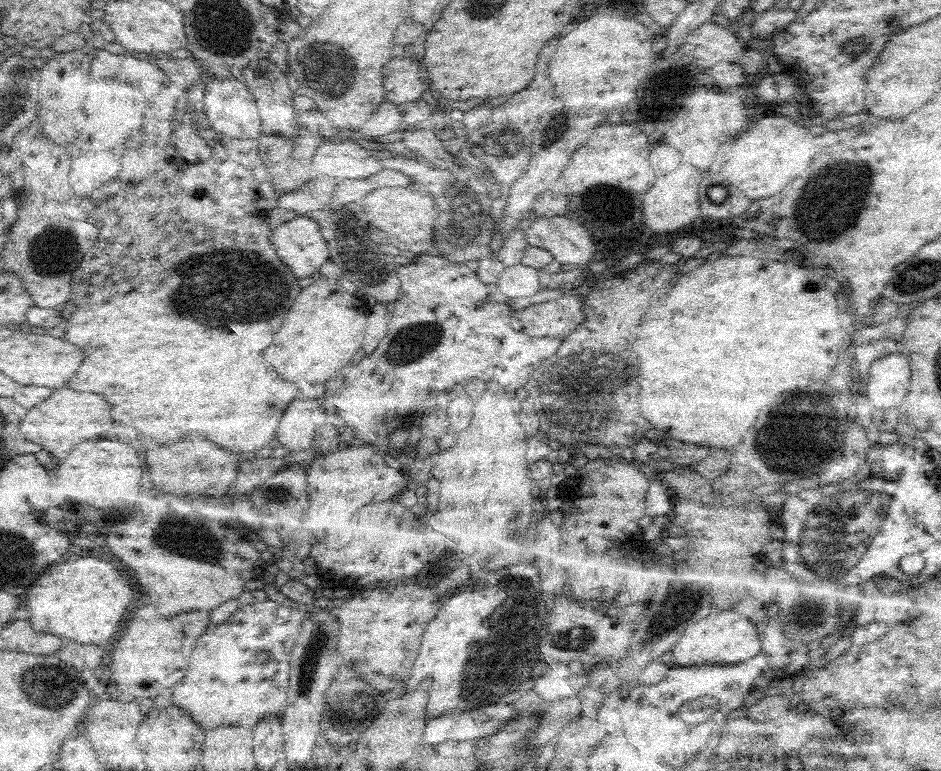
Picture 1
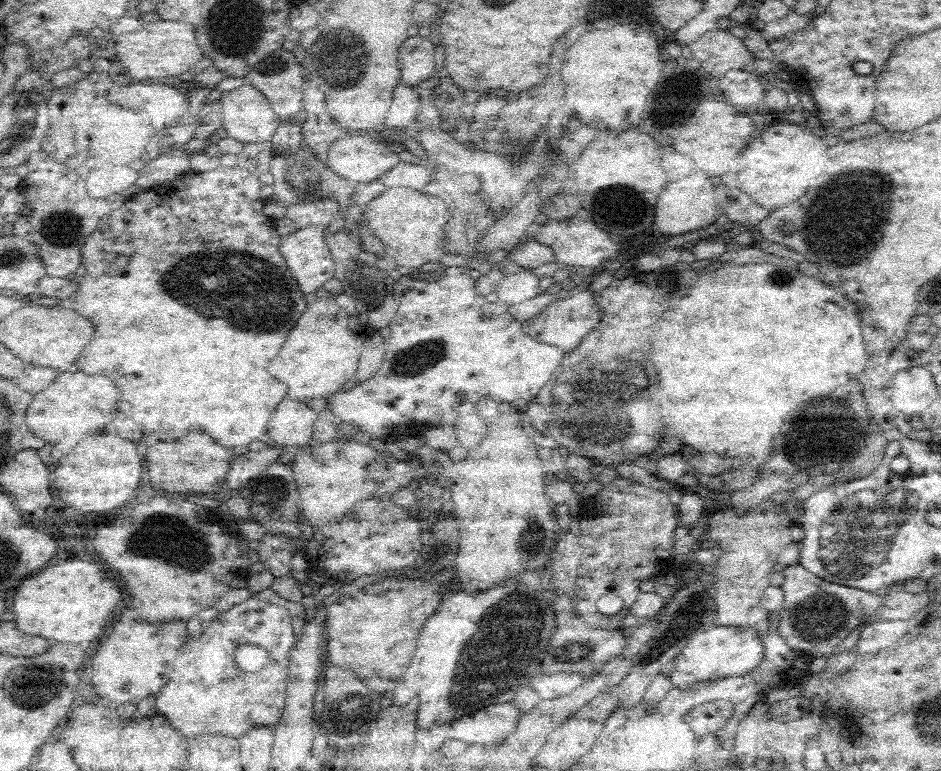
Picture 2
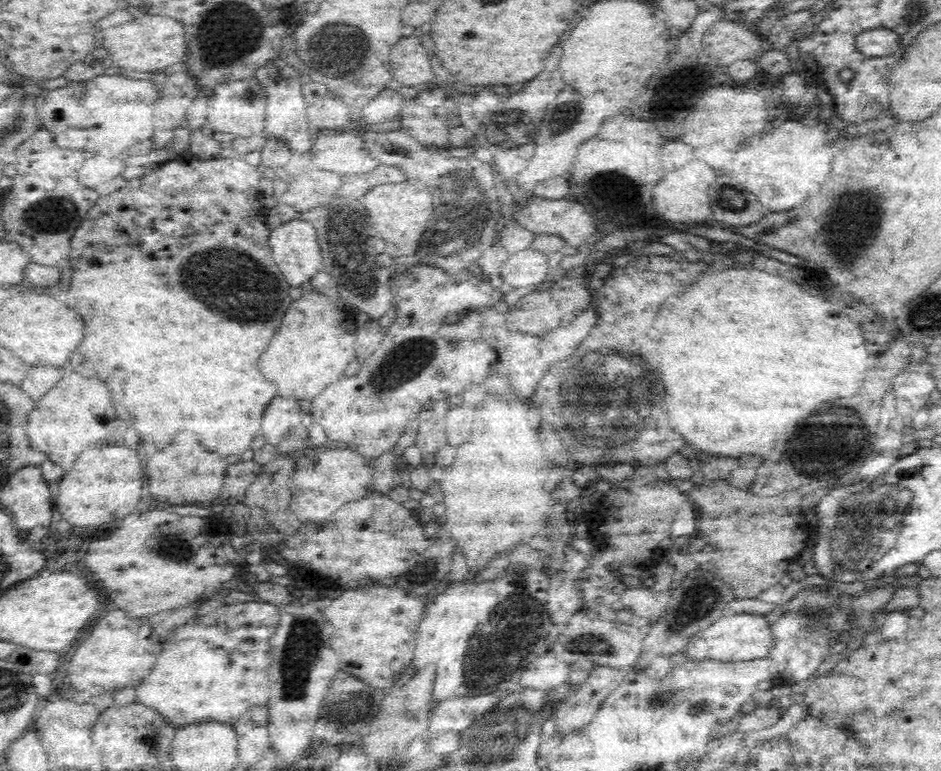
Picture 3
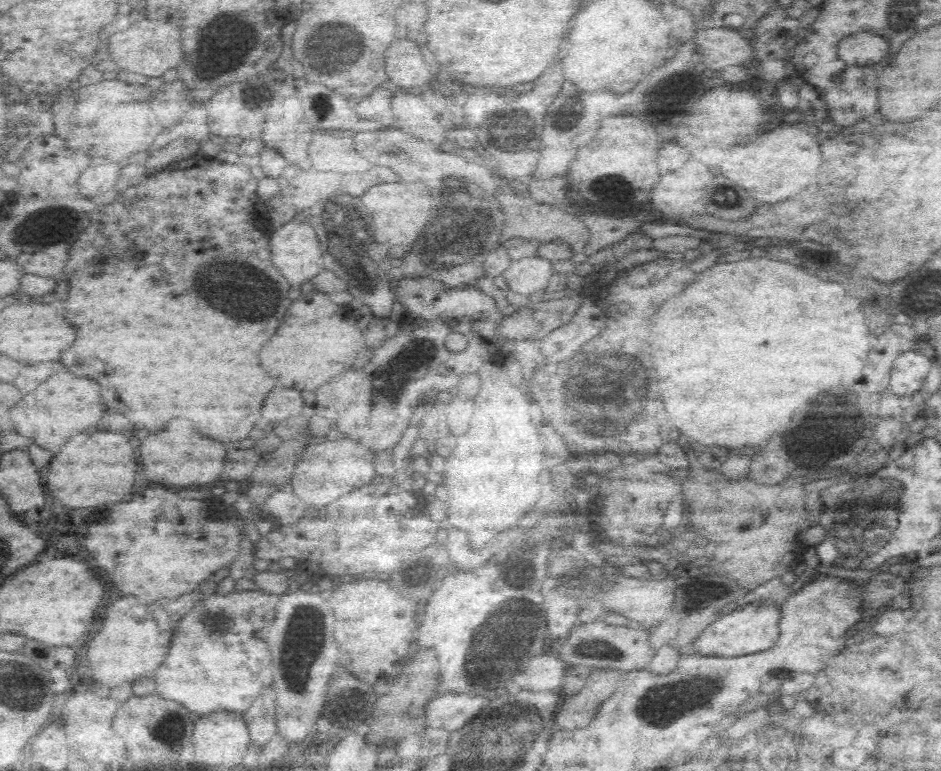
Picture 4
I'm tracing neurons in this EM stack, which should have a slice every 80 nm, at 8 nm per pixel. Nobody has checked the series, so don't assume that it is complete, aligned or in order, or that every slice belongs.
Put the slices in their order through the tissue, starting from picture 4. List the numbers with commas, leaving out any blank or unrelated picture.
4, 3, 1, 2

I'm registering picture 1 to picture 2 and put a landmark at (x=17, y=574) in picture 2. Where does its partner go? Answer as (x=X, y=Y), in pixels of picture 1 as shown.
(x=36, y=571)

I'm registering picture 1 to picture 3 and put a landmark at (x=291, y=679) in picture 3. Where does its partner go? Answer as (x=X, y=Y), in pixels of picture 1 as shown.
(x=303, y=676)

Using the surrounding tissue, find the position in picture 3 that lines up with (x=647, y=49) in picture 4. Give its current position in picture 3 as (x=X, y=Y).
(x=649, y=44)

